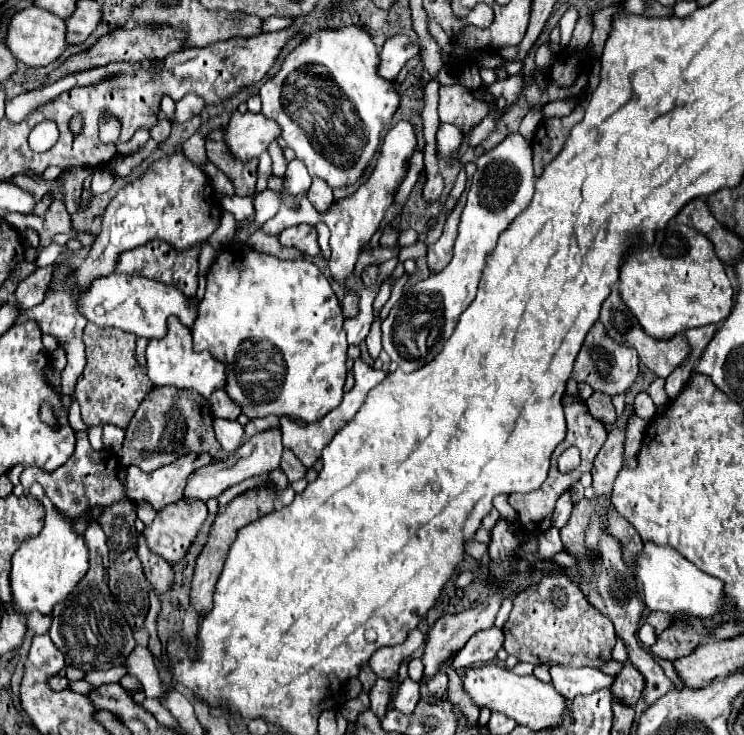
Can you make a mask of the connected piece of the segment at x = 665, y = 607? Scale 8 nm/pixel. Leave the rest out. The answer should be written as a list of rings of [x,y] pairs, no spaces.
[[[643,541],[643,551],[635,557],[635,577],[641,583],[643,603],[653,611],[685,613],[693,617],[711,617],[719,607],[727,607],[723,595],[723,583],[715,577],[699,571],[693,563],[683,561],[669,545],[657,545]]]

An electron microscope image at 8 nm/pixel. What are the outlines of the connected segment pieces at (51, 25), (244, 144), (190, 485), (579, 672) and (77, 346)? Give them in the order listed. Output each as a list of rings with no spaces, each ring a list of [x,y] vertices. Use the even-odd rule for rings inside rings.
[[[29,7],[21,13],[17,13],[11,23],[9,23],[9,33],[7,33],[7,47],[11,49],[11,53],[25,65],[29,67],[45,67],[49,63],[53,63],[67,47],[67,27],[65,27],[65,19],[51,15],[45,9],[39,7]]]
[[[233,113],[229,127],[225,129],[225,141],[231,153],[243,161],[259,157],[269,143],[277,141],[281,135],[279,123],[267,119],[265,115]]]
[[[277,427],[257,433],[249,441],[245,441],[235,453],[231,453],[225,461],[215,461],[207,467],[197,469],[187,481],[185,495],[189,499],[201,499],[201,501],[207,501],[211,497],[219,497],[225,489],[233,487],[253,475],[267,475],[269,471],[277,469],[279,461],[281,461],[281,453],[283,453],[283,443],[281,443],[281,431]]]
[[[551,665],[549,675],[551,675],[551,685],[569,701],[577,695],[589,695],[593,691],[599,691],[601,687],[613,685],[613,677],[591,667],[567,669],[565,665]]]
[[[53,289],[53,291],[49,291],[45,295],[43,303],[39,303],[37,307],[27,309],[27,311],[23,311],[19,315],[17,323],[23,323],[23,321],[37,321],[41,331],[53,335],[61,343],[61,347],[65,349],[67,365],[61,371],[61,385],[59,385],[59,389],[61,389],[63,395],[67,395],[71,399],[71,405],[69,405],[69,423],[71,423],[71,427],[75,431],[87,431],[89,427],[83,423],[83,419],[79,415],[79,405],[75,401],[75,383],[77,383],[77,377],[83,373],[83,367],[85,367],[85,345],[83,345],[81,335],[83,335],[83,327],[85,327],[87,319],[79,313],[79,309],[75,309],[75,293],[71,293],[71,289]]]

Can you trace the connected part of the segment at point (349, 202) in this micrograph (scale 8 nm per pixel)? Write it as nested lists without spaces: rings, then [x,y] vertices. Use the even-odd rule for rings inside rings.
[[[403,119],[399,121],[395,127],[391,127],[383,139],[381,145],[381,155],[377,159],[377,165],[371,173],[371,177],[347,199],[337,201],[337,205],[333,203],[329,211],[323,213],[323,223],[327,223],[327,227],[331,229],[331,259],[329,259],[329,269],[331,275],[343,283],[347,279],[347,275],[353,273],[355,269],[355,261],[361,253],[361,249],[369,243],[369,239],[373,237],[373,233],[379,229],[379,223],[383,219],[385,209],[393,203],[395,197],[395,189],[399,187],[399,181],[403,181],[405,173],[407,173],[407,165],[411,155],[417,149],[417,133],[411,121]]]

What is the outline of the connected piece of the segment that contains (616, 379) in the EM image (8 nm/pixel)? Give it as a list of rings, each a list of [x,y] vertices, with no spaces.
[[[597,321],[589,329],[589,333],[587,333],[583,345],[581,345],[581,351],[579,351],[577,359],[575,359],[573,379],[575,381],[587,381],[595,391],[603,391],[603,393],[613,397],[617,393],[625,393],[631,387],[631,383],[635,381],[637,373],[639,373],[639,357],[637,357],[637,353],[633,349],[621,347],[615,341],[611,341],[609,337],[605,337],[603,323]]]

